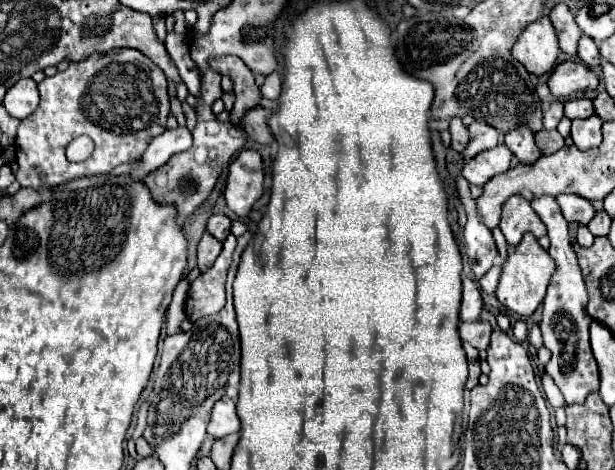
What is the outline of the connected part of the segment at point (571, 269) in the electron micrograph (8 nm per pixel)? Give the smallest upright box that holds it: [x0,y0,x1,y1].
[531,197,599,405]

